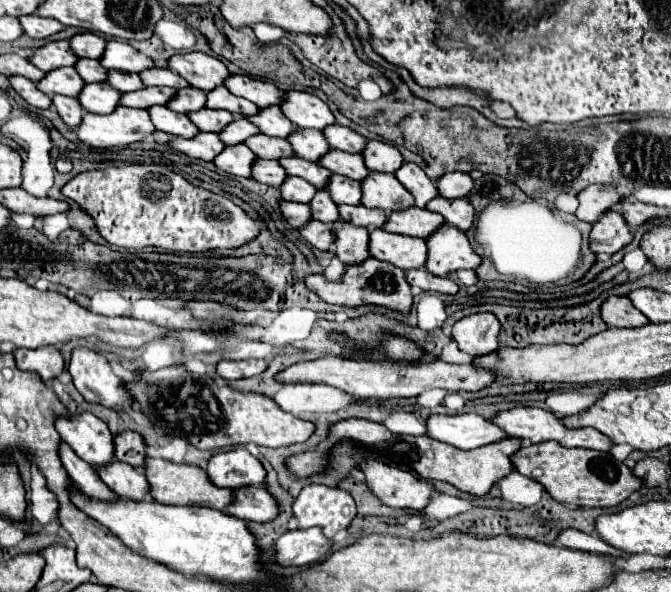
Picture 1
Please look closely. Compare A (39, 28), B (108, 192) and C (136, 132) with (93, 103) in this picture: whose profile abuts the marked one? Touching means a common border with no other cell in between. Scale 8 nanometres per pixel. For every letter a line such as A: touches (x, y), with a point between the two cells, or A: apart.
A: apart
B: apart
C: touches (99, 113)

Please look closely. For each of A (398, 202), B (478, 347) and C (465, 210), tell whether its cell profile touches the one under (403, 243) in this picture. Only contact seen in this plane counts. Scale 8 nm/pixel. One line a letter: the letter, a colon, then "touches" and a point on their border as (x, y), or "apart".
A: apart
B: apart
C: apart

